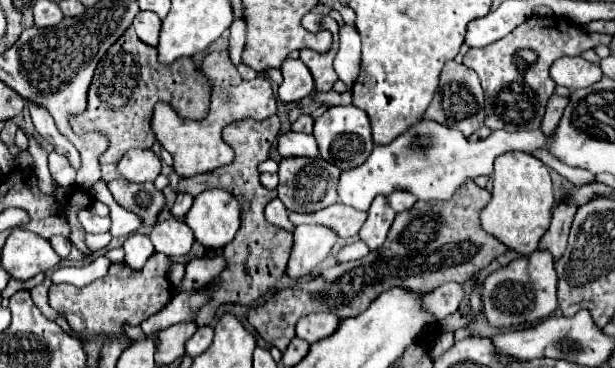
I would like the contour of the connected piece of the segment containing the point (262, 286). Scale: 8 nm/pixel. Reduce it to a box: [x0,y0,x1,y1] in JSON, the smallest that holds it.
[177,115,293,326]

